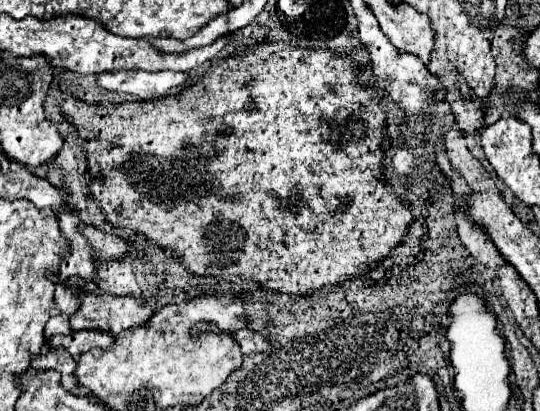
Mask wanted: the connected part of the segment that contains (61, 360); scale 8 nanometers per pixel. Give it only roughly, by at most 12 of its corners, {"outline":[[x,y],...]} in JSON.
{"outline":[[45,348],[31,360],[35,370],[57,370],[61,386],[77,386],[67,348]]}

